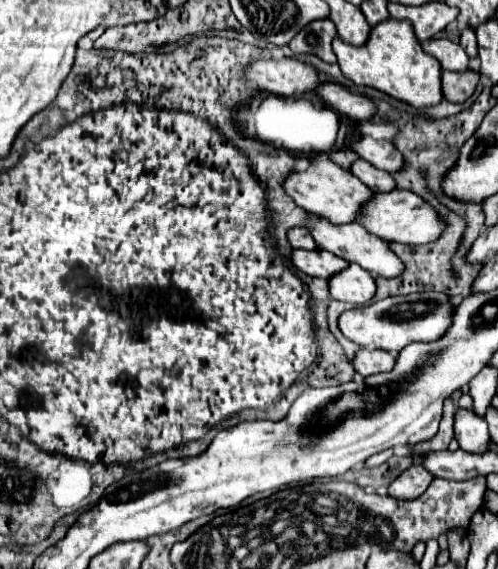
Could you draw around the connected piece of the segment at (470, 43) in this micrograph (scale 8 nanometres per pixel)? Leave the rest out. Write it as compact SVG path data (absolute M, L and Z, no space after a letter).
M463 29L463 33L461 33L461 43L459 43L463 49L465 49L465 53L473 59L473 57L477 57L477 39L475 39L475 31L473 29Z

